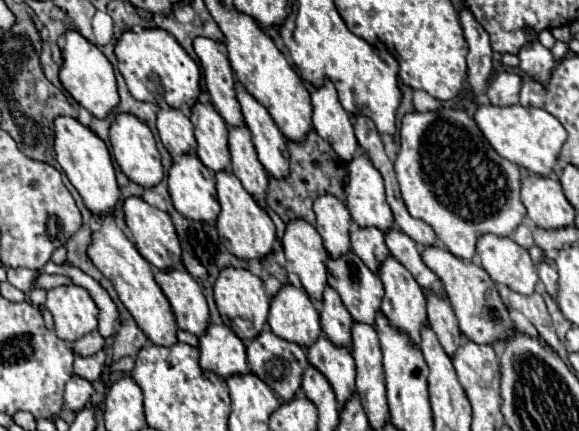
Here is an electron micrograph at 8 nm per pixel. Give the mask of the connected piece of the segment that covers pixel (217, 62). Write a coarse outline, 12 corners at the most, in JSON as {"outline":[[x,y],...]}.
{"outline":[[197,36],[211,102],[229,126],[245,124],[233,70],[219,44]]}

